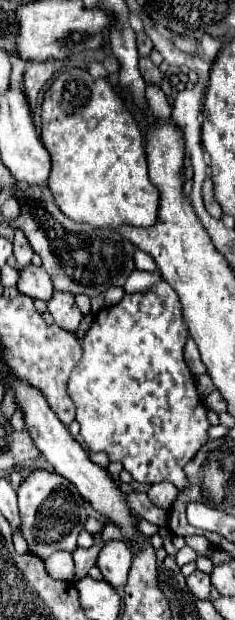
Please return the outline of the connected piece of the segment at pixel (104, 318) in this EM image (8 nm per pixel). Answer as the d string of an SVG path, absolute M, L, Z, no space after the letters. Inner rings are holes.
M162 281L150 291L124 295L114 307L104 307L86 337L82 339L84 357L76 365L68 381L68 395L76 405L76 421L80 423L80 435L90 453L104 451L110 461L120 461L124 469L138 483L170 481L178 489L186 487L184 465L196 455L196 451L208 441L206 407L196 393L196 381L184 363L184 343L188 329L184 329L180 301L176 291Z

